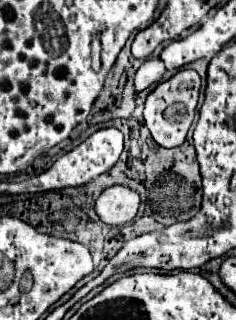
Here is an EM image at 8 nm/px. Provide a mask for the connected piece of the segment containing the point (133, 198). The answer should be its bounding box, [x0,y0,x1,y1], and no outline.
[94,185,140,225]

